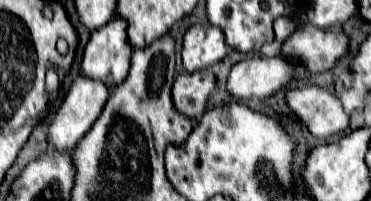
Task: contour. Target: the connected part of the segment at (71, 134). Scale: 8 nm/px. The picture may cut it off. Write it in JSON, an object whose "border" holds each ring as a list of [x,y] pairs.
{"border":[[[76,77],[56,111],[50,127],[48,127],[48,143],[54,147],[58,153],[68,153],[76,147],[76,143],[90,131],[94,121],[98,119],[98,113],[102,113],[102,105],[106,103],[110,91],[106,85],[100,85],[100,81],[90,81],[86,77]]]}

